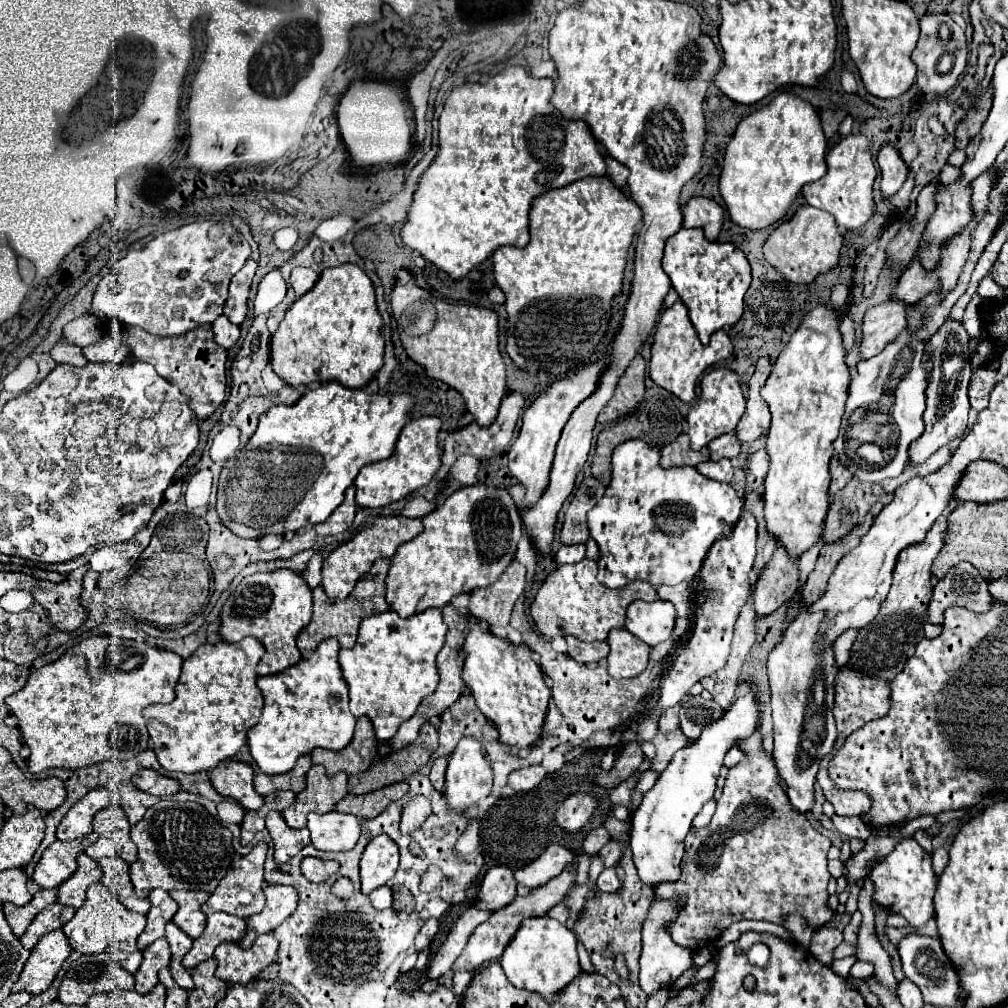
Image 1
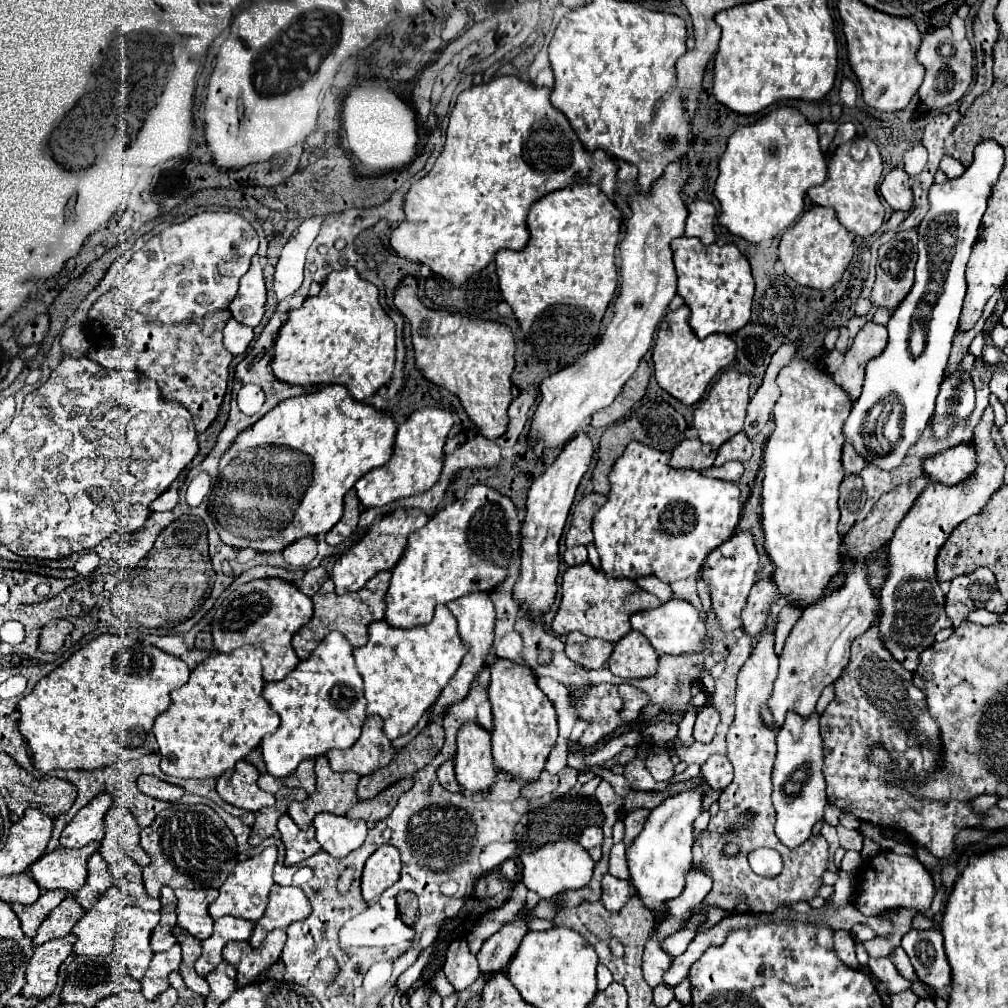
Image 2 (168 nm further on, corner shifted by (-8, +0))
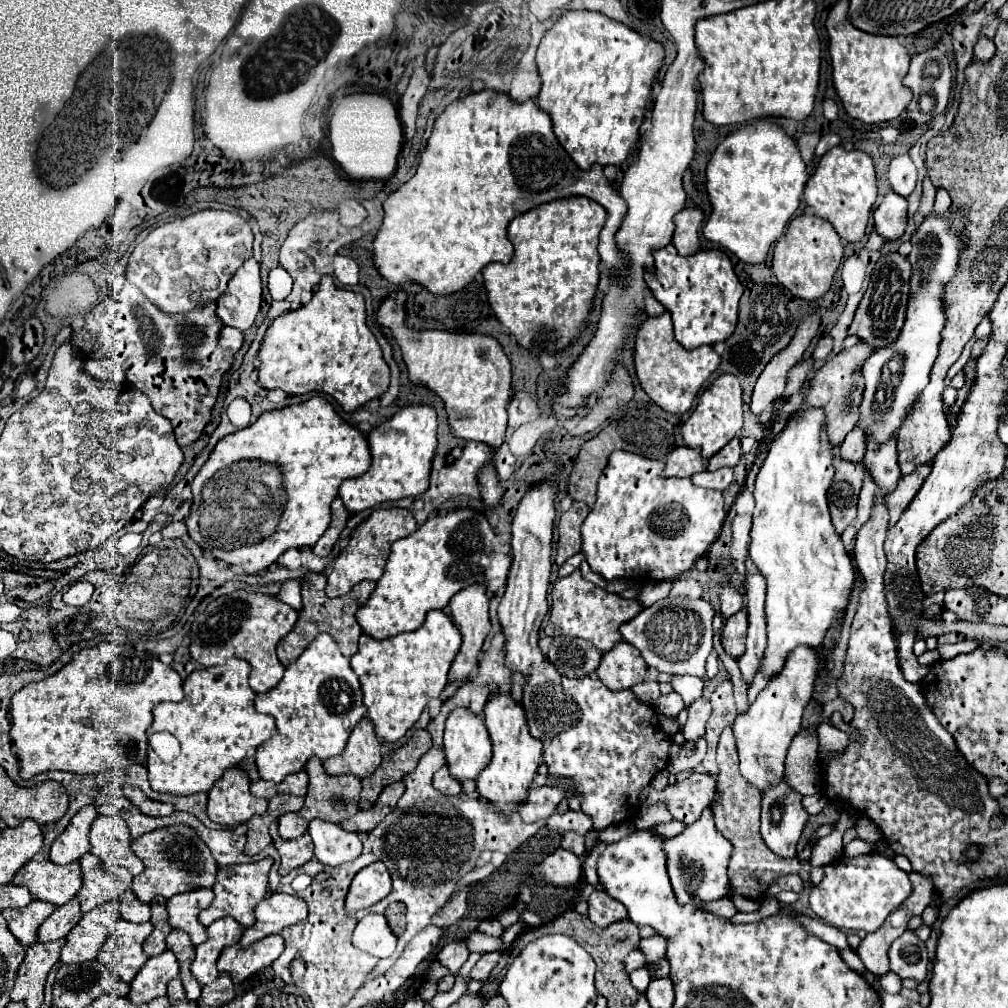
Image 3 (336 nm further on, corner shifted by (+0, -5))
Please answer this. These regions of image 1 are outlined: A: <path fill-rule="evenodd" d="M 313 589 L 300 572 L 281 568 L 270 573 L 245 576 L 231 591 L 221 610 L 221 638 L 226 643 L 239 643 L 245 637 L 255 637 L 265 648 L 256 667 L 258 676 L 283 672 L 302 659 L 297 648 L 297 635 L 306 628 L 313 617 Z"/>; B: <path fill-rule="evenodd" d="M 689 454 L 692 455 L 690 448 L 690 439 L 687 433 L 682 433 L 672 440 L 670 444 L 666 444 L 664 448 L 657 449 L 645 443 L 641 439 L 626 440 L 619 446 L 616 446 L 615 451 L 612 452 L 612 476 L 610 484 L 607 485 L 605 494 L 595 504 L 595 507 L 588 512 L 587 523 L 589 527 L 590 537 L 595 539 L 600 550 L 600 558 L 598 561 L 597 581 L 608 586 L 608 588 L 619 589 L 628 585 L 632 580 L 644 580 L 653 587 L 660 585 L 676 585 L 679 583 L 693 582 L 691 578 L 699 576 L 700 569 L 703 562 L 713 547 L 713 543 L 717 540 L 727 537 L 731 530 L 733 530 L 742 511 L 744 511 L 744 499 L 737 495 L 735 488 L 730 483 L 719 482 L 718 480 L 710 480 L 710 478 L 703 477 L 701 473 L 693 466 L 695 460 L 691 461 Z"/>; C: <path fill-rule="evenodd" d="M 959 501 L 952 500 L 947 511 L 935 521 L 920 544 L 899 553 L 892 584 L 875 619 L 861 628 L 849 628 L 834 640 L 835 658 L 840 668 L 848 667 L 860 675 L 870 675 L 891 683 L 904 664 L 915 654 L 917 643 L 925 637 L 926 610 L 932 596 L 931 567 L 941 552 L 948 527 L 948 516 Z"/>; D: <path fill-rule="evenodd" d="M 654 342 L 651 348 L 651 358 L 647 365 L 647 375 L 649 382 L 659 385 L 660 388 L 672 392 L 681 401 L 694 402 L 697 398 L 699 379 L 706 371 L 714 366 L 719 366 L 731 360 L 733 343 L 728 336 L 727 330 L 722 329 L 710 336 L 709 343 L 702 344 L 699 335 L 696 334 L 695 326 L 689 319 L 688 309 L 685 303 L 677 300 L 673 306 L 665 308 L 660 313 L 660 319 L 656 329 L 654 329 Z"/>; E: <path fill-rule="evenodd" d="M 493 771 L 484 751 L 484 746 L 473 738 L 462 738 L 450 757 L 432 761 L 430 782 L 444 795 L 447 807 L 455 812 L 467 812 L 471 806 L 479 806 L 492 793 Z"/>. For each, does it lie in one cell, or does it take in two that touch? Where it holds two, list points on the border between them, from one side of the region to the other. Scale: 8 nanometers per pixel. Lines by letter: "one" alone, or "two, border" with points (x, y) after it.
A: one
B: two, border (660, 449), (659, 462), (664, 467), (690, 464), (692, 466)
C: two, border (860, 628), (849, 648), (849, 654), (843, 663), (844, 666)
D: one
E: two, border (448, 757), (445, 775), (442, 792)

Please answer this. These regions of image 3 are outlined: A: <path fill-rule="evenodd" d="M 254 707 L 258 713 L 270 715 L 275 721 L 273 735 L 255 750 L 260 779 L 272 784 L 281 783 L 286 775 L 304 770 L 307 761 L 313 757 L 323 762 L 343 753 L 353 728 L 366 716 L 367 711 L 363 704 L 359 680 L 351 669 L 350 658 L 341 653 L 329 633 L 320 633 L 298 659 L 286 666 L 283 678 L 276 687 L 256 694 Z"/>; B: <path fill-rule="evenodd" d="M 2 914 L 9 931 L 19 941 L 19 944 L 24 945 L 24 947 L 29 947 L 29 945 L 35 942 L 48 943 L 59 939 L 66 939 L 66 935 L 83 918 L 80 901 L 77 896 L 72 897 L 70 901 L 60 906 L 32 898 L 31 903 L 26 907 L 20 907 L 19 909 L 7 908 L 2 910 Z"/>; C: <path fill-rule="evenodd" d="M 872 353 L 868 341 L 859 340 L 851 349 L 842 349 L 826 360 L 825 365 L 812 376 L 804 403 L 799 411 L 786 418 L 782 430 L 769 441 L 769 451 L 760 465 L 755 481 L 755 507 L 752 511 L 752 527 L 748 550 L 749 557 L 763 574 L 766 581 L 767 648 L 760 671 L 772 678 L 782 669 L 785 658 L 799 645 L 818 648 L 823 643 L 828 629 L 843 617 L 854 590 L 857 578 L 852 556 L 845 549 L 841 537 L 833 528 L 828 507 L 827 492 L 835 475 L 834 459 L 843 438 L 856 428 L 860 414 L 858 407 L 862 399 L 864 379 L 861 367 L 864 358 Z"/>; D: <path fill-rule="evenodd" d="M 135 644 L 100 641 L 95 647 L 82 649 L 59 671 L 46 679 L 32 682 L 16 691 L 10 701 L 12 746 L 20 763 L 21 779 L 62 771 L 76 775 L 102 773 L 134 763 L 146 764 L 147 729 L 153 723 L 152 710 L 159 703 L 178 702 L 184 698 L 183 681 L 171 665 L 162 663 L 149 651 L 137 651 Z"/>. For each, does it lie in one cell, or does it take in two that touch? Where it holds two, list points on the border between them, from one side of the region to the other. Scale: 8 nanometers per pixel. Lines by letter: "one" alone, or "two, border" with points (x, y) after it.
A: one
B: two, border (56, 906), (38, 927), (36, 941)
C: two, border (801, 410), (807, 407), (819, 406), (824, 411), (826, 432), (830, 442), (837, 448)
D: one

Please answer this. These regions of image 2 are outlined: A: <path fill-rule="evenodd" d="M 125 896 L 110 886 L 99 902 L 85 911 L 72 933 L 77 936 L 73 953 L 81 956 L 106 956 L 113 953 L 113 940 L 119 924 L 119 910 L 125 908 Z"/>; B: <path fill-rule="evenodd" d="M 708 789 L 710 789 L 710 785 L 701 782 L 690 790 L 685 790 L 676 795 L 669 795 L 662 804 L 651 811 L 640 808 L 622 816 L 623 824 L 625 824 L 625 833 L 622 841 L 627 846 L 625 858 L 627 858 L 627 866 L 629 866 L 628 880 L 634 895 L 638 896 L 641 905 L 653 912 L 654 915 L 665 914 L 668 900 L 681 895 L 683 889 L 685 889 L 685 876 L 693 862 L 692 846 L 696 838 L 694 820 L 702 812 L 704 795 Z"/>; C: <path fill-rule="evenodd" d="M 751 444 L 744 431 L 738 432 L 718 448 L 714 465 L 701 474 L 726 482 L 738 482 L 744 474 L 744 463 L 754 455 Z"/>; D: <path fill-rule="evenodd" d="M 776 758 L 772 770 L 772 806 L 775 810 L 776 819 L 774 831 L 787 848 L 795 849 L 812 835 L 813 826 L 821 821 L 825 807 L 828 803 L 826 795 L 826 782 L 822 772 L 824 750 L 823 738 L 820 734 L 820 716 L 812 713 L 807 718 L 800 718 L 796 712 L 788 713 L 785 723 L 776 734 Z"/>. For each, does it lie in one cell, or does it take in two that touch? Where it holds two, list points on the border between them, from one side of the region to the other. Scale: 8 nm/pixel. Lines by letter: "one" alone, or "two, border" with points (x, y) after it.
A: one
B: two, border (650, 811), (640, 832), (626, 845)
C: two, border (743, 463), (738, 460), (729, 460), (718, 466), (713, 465)
D: one

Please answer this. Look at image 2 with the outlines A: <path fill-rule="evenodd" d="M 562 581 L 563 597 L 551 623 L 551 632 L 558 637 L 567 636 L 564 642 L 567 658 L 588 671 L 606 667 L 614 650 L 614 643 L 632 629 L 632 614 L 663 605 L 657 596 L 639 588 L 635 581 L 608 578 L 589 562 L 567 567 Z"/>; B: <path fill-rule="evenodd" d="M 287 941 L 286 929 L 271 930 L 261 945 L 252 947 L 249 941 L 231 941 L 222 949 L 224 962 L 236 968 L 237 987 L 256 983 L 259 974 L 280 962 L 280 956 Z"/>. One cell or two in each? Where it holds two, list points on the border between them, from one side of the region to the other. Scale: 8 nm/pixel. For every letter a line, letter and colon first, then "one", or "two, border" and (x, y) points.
A: two, border (565, 634), (578, 630), (586, 636), (601, 637), (613, 643)
B: one

